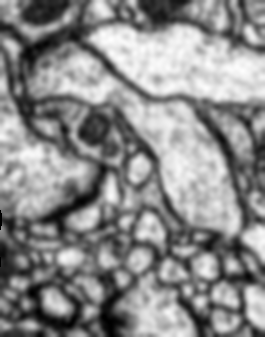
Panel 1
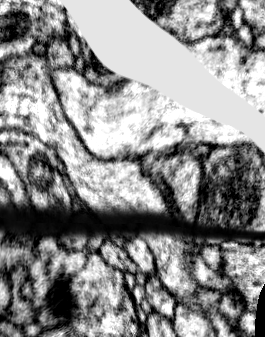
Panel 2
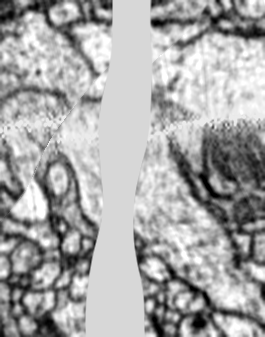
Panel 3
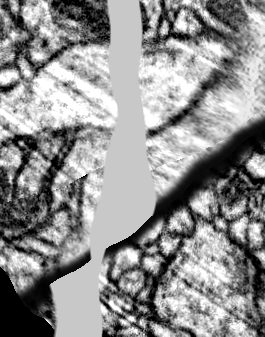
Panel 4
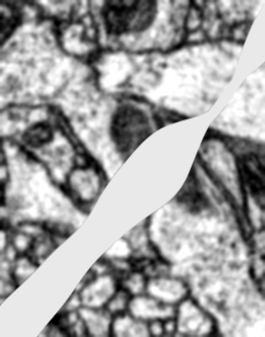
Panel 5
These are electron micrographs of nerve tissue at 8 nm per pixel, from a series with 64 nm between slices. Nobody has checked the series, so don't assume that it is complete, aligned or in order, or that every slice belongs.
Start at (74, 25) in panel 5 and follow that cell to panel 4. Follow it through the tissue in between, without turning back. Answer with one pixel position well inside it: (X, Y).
(187, 22)

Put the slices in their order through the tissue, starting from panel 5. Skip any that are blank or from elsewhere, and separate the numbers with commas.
5, 3, 2, 1, 4

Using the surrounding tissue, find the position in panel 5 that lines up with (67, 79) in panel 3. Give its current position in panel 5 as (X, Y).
(68, 96)

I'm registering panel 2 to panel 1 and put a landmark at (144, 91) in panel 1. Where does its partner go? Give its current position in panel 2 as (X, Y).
(88, 150)

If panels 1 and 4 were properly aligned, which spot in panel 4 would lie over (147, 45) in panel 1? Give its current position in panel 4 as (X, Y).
(146, 73)

